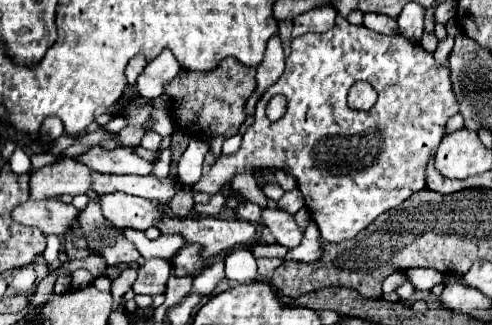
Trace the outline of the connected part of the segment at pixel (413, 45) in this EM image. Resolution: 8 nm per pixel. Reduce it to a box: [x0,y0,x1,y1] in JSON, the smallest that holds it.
[190,16,458,244]

